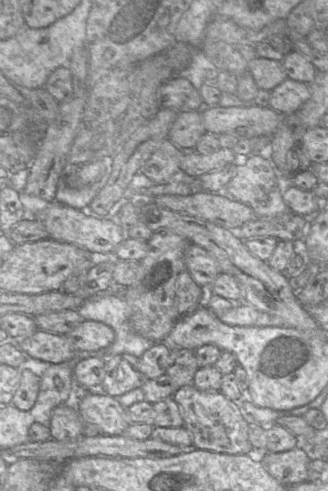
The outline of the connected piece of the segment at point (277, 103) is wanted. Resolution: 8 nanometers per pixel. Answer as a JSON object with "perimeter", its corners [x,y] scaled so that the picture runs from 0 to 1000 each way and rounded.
{"perimeter":[[[875,159],[826,185],[823,218],[857,234],[909,228],[945,200],[945,173]]]}

